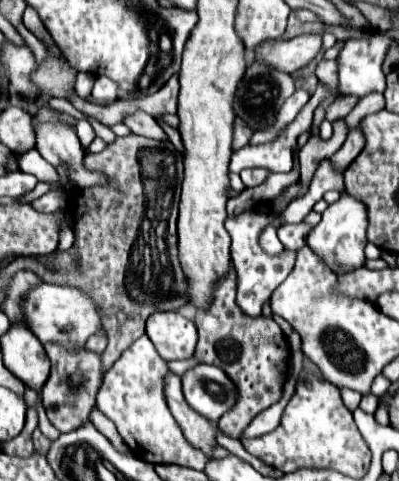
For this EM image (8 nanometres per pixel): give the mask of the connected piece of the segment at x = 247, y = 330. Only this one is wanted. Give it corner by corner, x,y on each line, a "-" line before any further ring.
230,270
230,276
226,276
226,280
218,284
212,306
208,310
196,310
194,324
200,336
196,346
196,358
204,364
224,368
224,372
238,386
238,404
218,420
218,428
222,434
240,440
242,432
252,422
252,418
268,406
272,406
276,400
280,400
280,376
286,372
286,362
290,356
288,344
280,326
272,318
260,316
258,320
250,320
250,316
242,314
242,310
236,304
234,270

